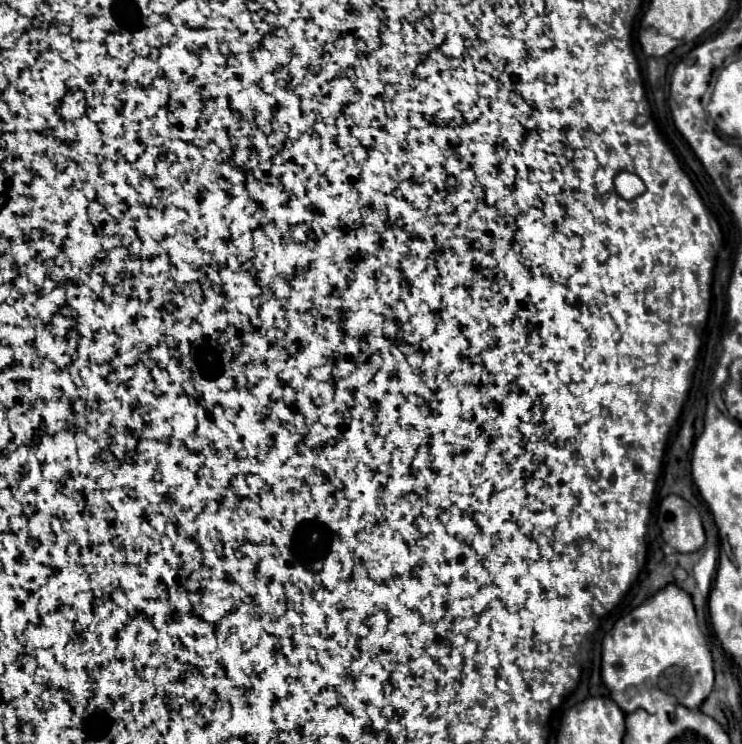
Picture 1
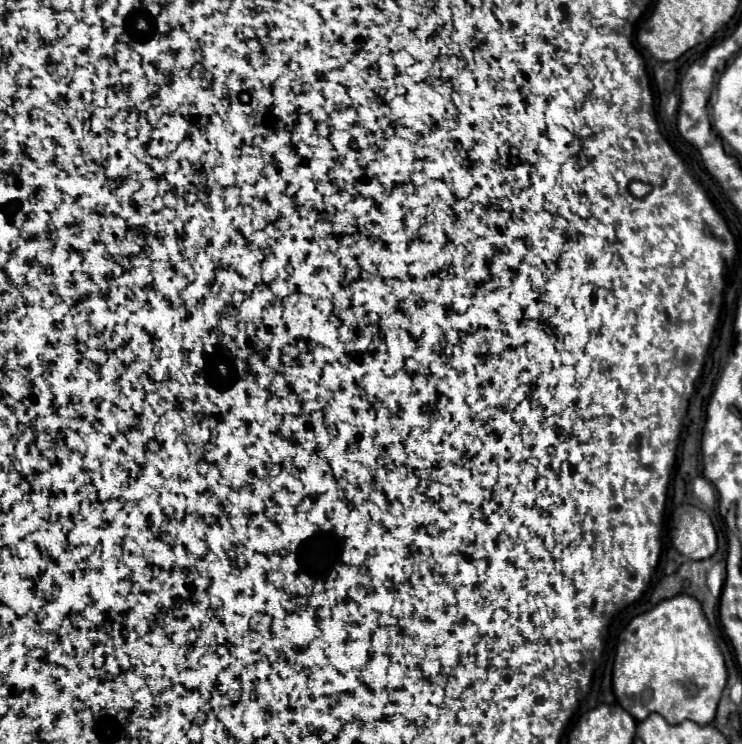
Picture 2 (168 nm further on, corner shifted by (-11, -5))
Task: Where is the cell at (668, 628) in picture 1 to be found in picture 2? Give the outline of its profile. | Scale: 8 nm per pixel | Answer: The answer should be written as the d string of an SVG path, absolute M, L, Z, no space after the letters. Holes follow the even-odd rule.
M678 594L662 600L650 612L636 616L620 634L614 658L612 686L620 706L636 720L656 712L670 724L692 720L710 724L726 686L726 666L710 624L694 596Z

